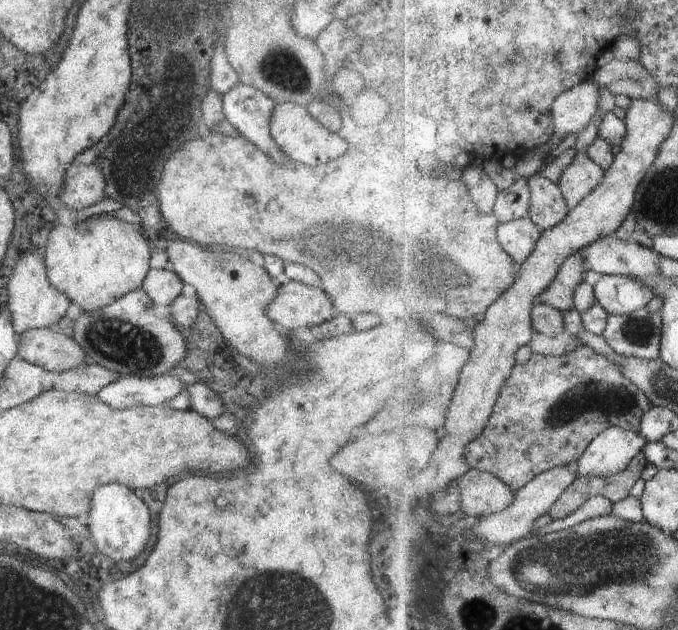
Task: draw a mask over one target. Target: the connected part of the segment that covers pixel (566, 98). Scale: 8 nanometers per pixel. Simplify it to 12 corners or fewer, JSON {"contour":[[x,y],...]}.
{"contour":[[591,79],[553,106],[555,132],[580,134],[600,110],[602,85]]}

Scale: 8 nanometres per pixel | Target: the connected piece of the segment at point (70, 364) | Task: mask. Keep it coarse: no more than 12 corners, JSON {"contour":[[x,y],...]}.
{"contour":[[64,331],[19,336],[22,360],[53,373],[90,362]]}

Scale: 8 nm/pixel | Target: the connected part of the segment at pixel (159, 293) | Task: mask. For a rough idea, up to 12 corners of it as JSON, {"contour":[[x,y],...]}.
{"contour":[[149,267],[141,287],[153,304],[182,294],[175,272]]}

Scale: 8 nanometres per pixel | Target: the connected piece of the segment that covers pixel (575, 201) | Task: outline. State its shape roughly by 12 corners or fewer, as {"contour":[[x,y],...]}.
{"contour":[[588,152],[577,153],[559,182],[570,209],[604,182]]}

